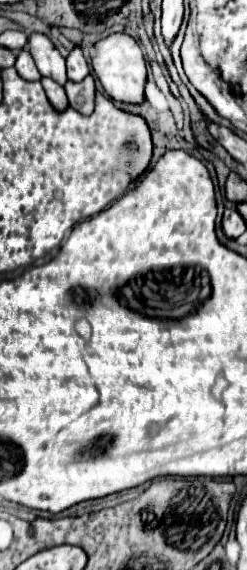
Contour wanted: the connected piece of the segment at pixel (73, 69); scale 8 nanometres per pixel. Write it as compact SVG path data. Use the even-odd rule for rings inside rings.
M74 48L70 52L70 56L66 58L66 64L68 64L68 80L82 82L82 78L86 78L90 74L90 68L88 68L88 64L86 64L80 48Z

